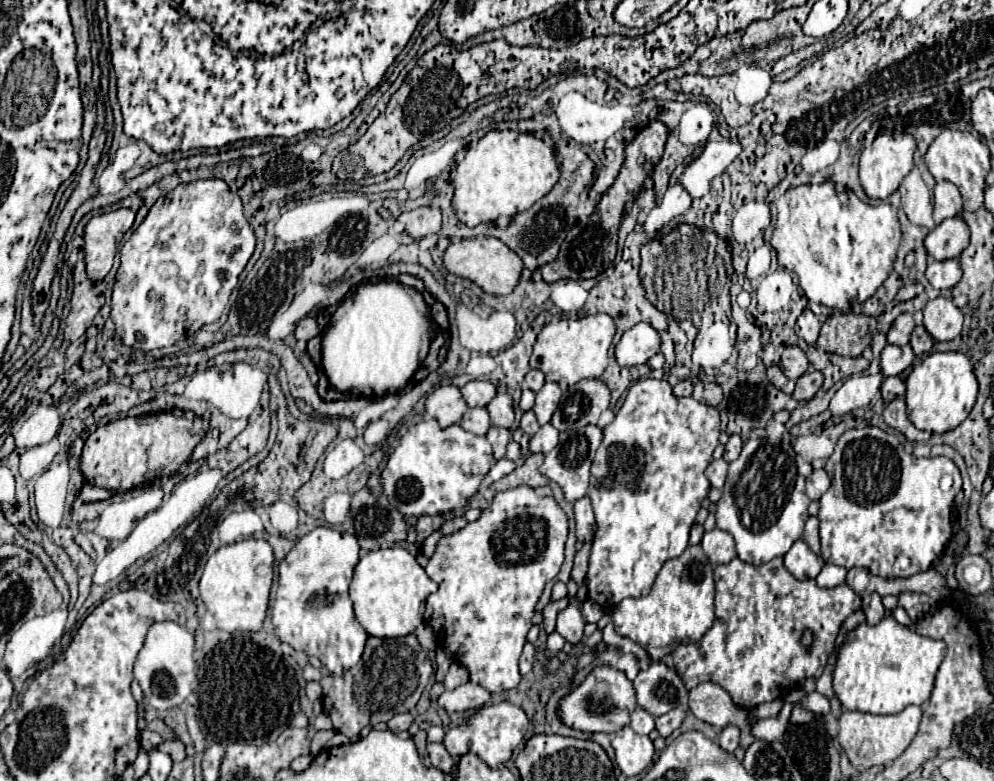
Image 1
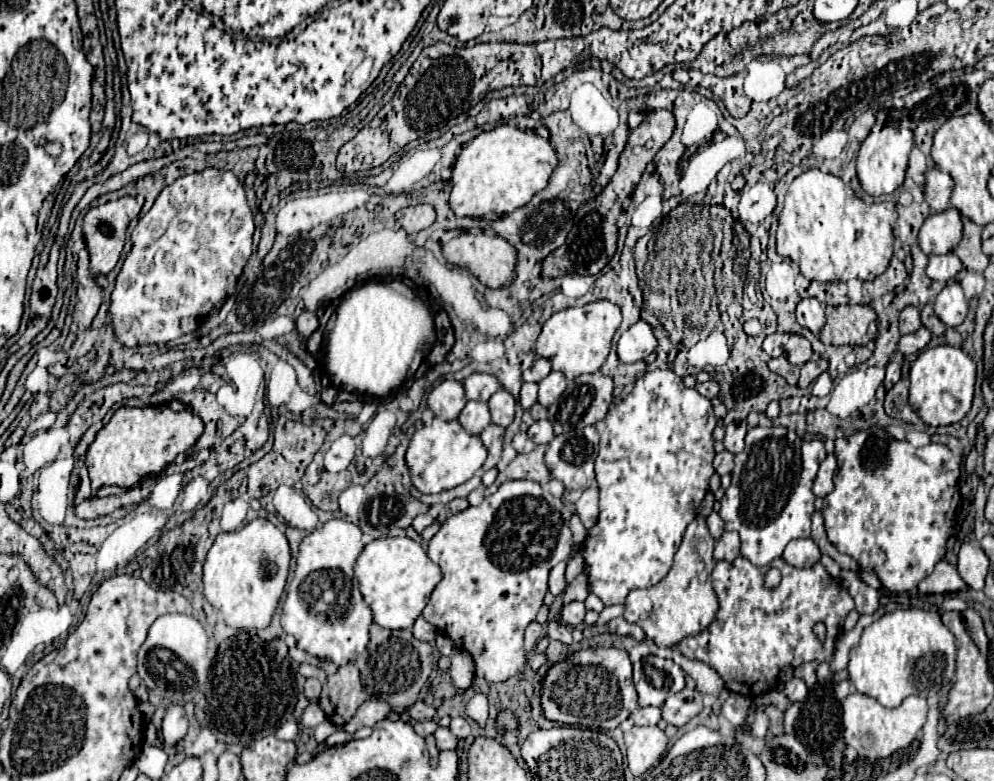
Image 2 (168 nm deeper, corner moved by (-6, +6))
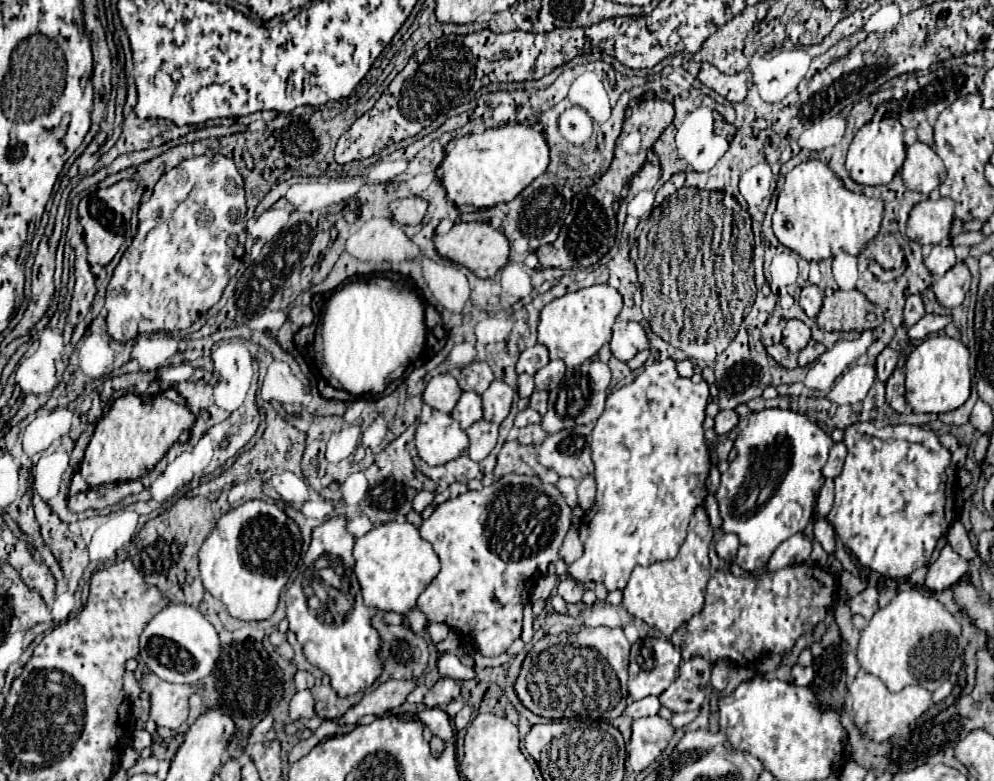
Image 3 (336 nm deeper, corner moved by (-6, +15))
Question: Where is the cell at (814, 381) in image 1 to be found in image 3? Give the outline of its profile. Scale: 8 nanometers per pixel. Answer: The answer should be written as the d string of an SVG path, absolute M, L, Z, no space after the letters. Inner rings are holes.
M811 340L811 342L799 352L799 366L807 366L807 364L815 362L823 352L825 352L825 346L819 344L819 342L815 342L815 340Z

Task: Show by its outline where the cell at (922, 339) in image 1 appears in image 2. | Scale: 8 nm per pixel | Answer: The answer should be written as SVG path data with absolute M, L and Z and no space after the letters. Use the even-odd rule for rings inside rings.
M927 303L927 305L921 309L921 321L923 321L923 325L925 325L935 337L939 337L939 335L945 333L943 321L941 321L939 317L935 317L935 313L933 313L933 303Z

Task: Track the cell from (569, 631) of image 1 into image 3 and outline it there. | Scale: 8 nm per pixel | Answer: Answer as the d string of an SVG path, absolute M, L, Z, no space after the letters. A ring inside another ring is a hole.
M565 578L565 580L561 580L559 586L557 586L557 594L559 594L567 604L577 604L577 602L581 602L583 590L581 590L581 586L579 586L573 578Z

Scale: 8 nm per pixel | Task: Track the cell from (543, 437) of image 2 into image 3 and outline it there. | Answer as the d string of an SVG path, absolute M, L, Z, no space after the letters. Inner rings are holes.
M527 408L527 410L523 410L523 412L517 414L515 428L523 428L523 426L529 426L529 424L539 424L539 422L541 422L539 412L535 412L533 408Z

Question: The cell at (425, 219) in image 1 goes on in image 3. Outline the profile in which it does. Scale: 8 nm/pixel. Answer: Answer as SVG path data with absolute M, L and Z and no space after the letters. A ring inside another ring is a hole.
M411 196L411 198L403 198L403 200L393 200L389 204L389 210L393 214L393 220L397 220L399 224L417 226L417 224L421 224L423 216L427 214L427 202L423 198Z

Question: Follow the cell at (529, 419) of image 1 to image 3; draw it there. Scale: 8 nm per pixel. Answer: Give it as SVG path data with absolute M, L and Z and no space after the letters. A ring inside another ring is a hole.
M535 390L535 392L531 394L531 404L529 404L529 406L535 408L535 410L543 416L548 406L548 393L546 391Z

